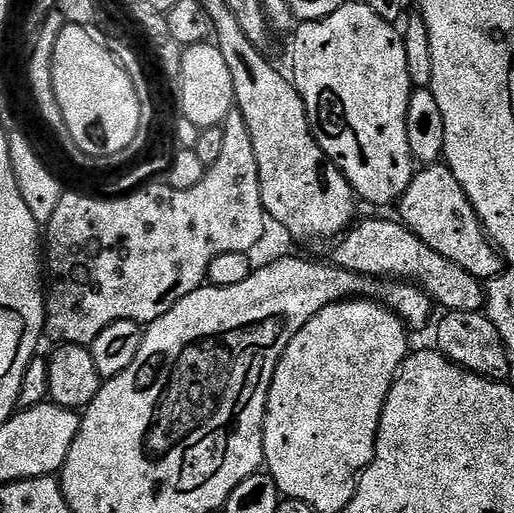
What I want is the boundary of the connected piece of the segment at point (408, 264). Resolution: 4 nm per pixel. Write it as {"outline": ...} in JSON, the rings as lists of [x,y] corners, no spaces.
{"outline":[[[360,219],[343,233],[335,248],[334,263],[340,268],[372,278],[398,278],[423,289],[436,305],[447,312],[473,314],[483,312],[487,293],[484,285],[469,270],[461,270],[457,262],[441,258],[437,250],[429,250],[417,234],[413,234],[398,219]]]}

